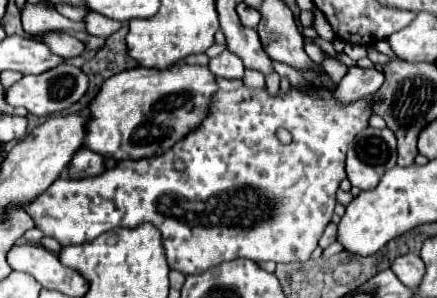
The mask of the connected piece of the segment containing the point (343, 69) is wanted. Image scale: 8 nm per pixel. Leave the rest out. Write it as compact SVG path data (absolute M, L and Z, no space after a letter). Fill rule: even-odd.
M327 56L322 62L322 67L330 76L331 81L335 86L339 84L343 76L347 73L348 67L339 60Z

